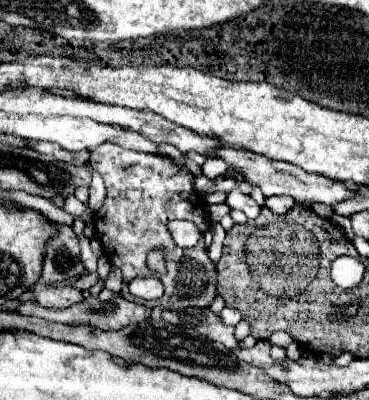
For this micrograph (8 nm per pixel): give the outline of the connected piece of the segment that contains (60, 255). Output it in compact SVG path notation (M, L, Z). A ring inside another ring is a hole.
M58 225L58 231L60 233L52 241L48 241L46 247L42 269L42 281L46 285L76 279L86 273L84 263L80 259L78 235L72 231L72 227L66 225Z

